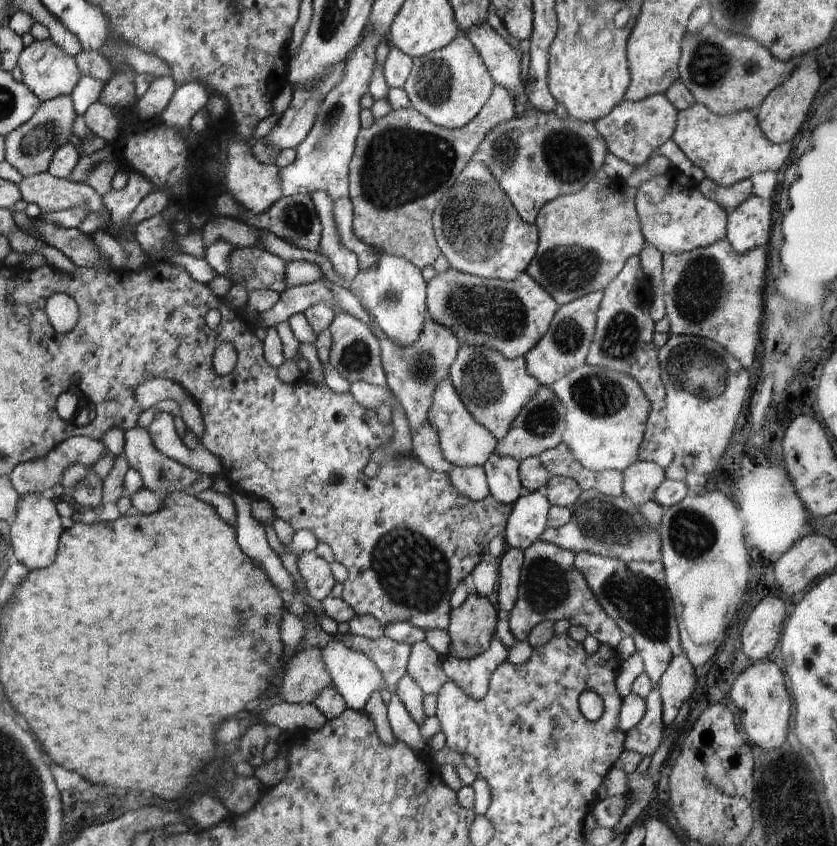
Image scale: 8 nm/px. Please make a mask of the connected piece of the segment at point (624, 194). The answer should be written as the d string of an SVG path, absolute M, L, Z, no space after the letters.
M600 169L595 179L589 180L584 189L571 195L556 197L540 210L536 220L539 230L538 250L526 272L552 295L558 306L587 294L603 291L624 268L626 261L647 246L635 209L636 193L636 187L608 178Z

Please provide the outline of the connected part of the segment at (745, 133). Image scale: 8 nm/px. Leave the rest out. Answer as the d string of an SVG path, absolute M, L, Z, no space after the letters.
M696 102L690 108L678 111L671 139L694 166L701 168L711 181L723 187L750 179L754 173L772 171L782 174L782 166L788 160L792 146L792 143L772 144L763 135L754 111L718 116Z

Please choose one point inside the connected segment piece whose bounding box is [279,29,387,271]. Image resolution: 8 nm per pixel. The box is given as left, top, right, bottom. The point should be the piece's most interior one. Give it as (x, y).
(322, 160)

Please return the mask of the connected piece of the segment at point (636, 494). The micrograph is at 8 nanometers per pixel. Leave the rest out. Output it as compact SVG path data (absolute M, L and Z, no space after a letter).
M636 461L623 471L623 494L634 506L653 500L654 491L666 479L664 469L652 461Z

